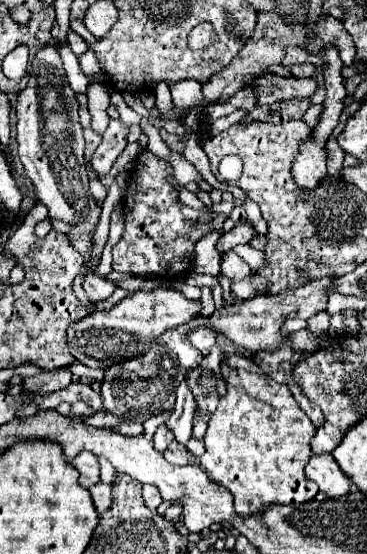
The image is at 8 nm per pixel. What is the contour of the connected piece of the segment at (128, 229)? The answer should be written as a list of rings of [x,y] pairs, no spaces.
[[[142,151],[138,155],[138,165],[132,171],[132,179],[126,187],[124,197],[124,233],[120,241],[112,249],[112,269],[120,273],[132,273],[136,277],[160,277],[169,279],[185,276],[189,265],[196,259],[194,245],[212,230],[222,235],[223,223],[227,215],[208,210],[212,217],[211,225],[194,227],[190,221],[198,217],[198,211],[186,207],[178,201],[178,189],[170,185],[168,175],[172,169],[168,163],[152,155],[150,151]]]

